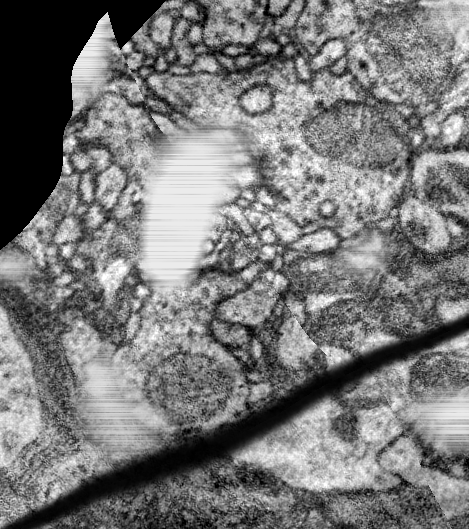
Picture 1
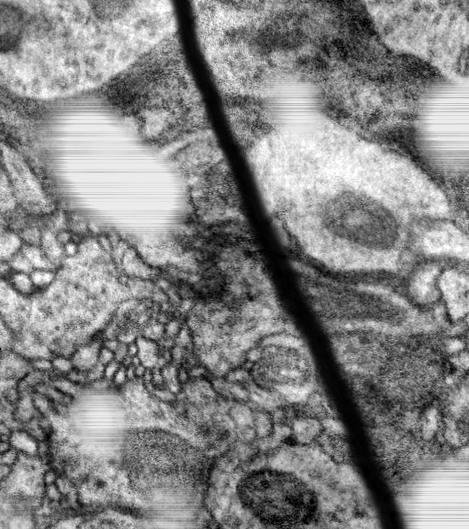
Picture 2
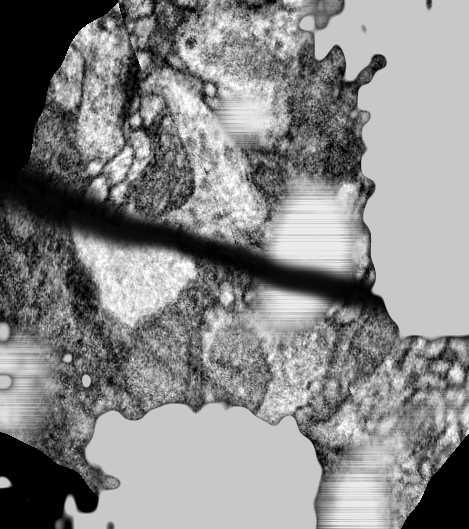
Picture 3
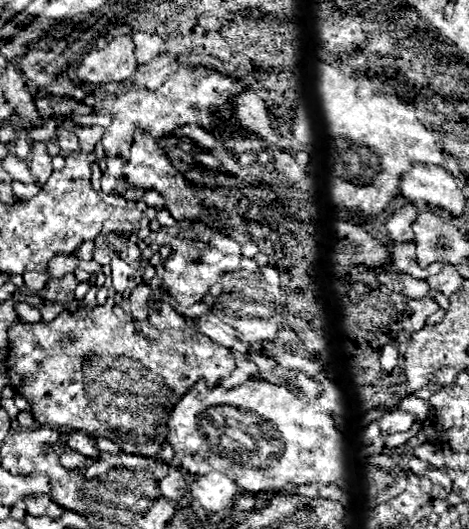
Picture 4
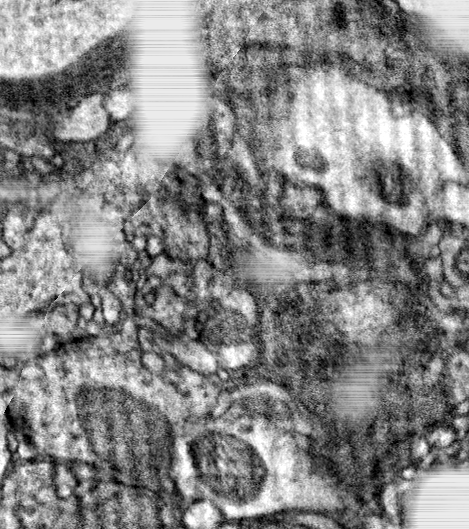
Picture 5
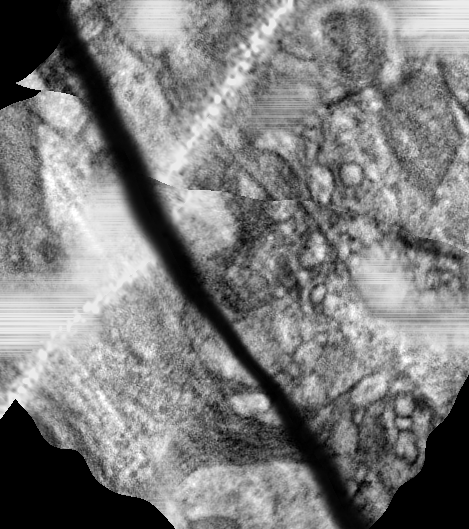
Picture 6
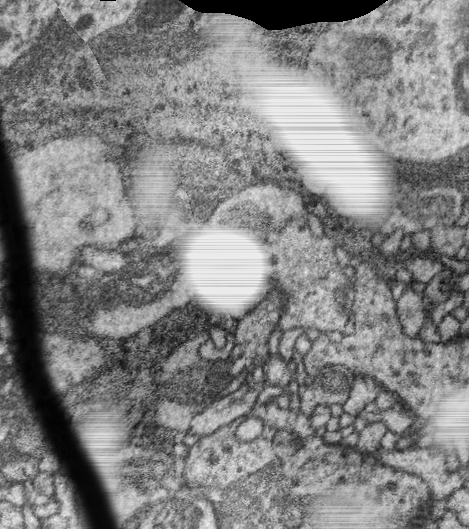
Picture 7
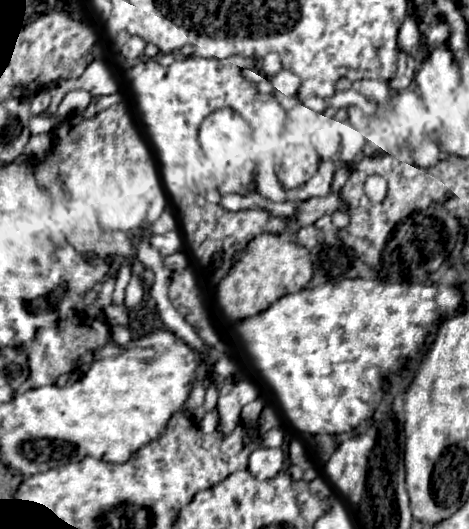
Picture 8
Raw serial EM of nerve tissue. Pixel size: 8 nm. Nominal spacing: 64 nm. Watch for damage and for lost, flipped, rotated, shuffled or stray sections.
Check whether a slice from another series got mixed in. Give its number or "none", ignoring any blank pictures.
8

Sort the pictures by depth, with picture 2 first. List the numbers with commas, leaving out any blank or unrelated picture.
2, 4, 5, 7, 6, 1, 3

